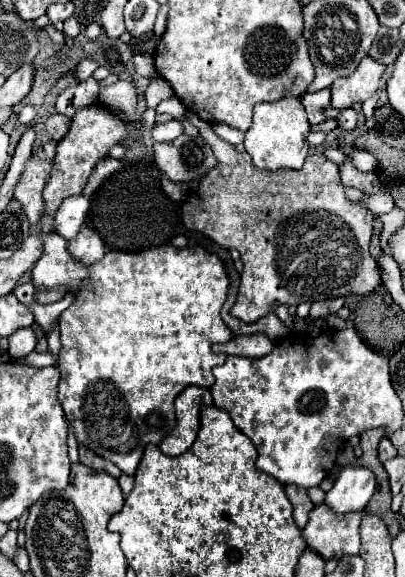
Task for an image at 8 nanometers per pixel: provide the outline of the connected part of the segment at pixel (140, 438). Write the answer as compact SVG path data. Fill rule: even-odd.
M168 243L164 247L152 247L152 249L144 249L140 253L112 251L112 253L108 253L106 259L88 267L88 277L86 277L80 293L76 295L76 301L60 315L60 343L62 343L62 349L60 349L60 359L58 359L58 371L62 375L60 385L58 385L58 399L60 399L60 405L66 413L66 419L72 425L76 441L80 445L84 445L92 453L112 461L114 465L118 465L118 469L122 473L126 473L126 475L136 473L136 467L138 467L138 463L144 455L146 445L150 445L150 443L158 445L166 435L170 435L174 431L174 425L176 425L174 399L176 399L176 395L182 389L186 389L188 385L210 387L214 383L212 367L222 365L224 359L226 359L226 355L214 355L210 347L216 345L216 343L228 343L232 339L232 331L220 319L220 309L222 309L222 305L228 297L228 287L230 287L230 279L224 271L224 265L222 265L220 257L204 251L202 247L176 249Z

